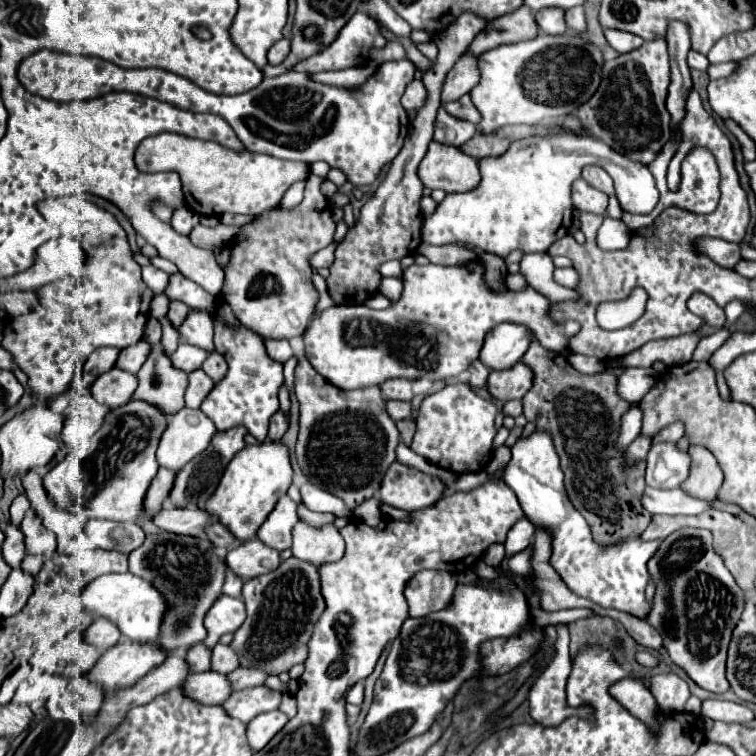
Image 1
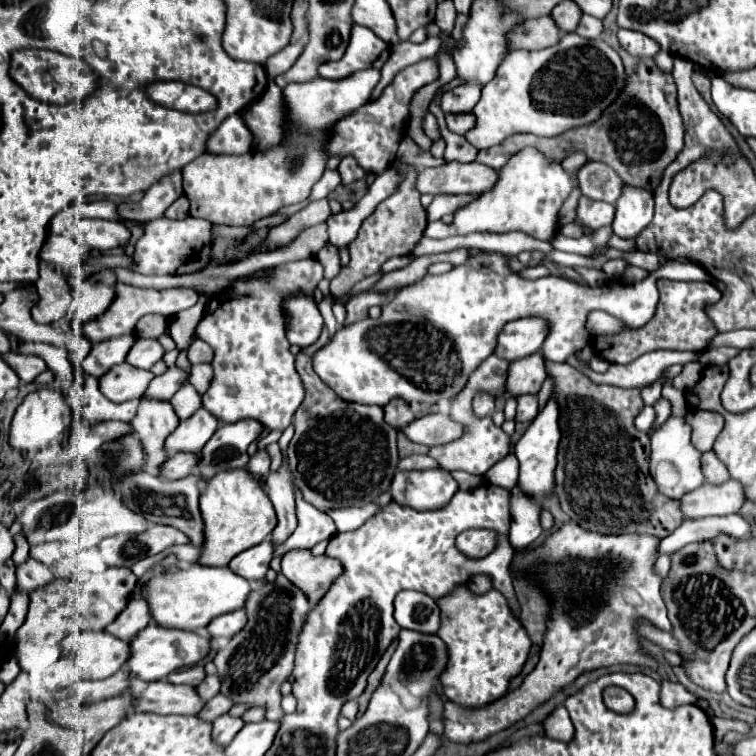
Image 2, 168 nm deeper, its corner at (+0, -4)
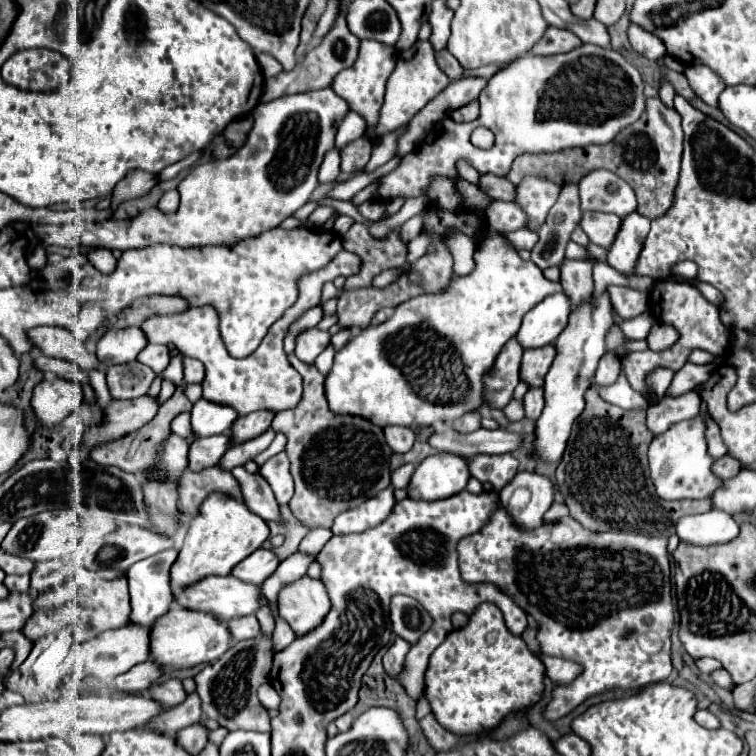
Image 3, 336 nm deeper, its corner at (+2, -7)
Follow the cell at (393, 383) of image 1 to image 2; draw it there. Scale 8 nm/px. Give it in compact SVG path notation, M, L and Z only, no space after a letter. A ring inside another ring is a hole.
M397 400L397 402L389 402L389 406L385 406L385 422L389 426L393 426L395 430L409 426L409 422L413 422L413 420L415 420L415 416L413 416L409 404Z

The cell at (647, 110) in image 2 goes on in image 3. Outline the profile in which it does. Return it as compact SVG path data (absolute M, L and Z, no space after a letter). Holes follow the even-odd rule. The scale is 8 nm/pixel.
M651 97L647 99L643 117L639 117L639 121L631 123L629 127L621 129L621 133L617 133L611 143L563 149L559 153L537 153L537 155L525 153L523 157L517 157L513 161L507 179L517 185L525 175L541 175L555 181L557 185L565 185L577 183L583 175L587 175L593 169L609 169L609 171L615 169L613 173L623 177L633 187L639 203L637 211L649 219L655 219L671 207L673 189L679 177L681 153L683 153L683 129L679 113L675 113L673 107L667 107L659 97Z

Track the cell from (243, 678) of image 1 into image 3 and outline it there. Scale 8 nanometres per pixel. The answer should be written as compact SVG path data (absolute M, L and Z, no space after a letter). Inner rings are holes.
M195 723L195 725L189 725L187 729L181 729L177 733L177 739L191 755L197 755L207 743L207 733L209 729L203 723Z

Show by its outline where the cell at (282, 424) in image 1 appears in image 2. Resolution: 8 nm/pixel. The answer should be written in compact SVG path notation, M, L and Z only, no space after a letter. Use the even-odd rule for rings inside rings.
M259 450L259 452L247 462L245 470L247 470L249 474L253 474L257 480L265 482L267 474L269 474L269 464L271 464L271 460L269 460L267 452L265 452L265 450Z

